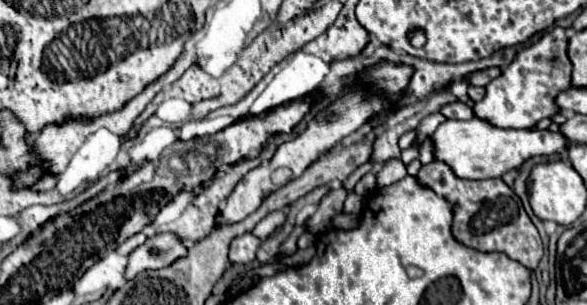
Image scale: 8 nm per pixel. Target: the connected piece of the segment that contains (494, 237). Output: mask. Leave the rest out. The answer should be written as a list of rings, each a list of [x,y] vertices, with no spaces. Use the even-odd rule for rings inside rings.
[[[432,161],[422,167],[416,175],[418,183],[432,189],[442,199],[448,199],[454,219],[452,219],[452,235],[458,243],[472,247],[476,251],[500,251],[506,253],[512,261],[522,263],[526,269],[534,271],[542,259],[542,241],[538,241],[538,231],[526,215],[516,193],[502,179],[484,179],[484,181],[468,181],[456,177],[448,165]]]

